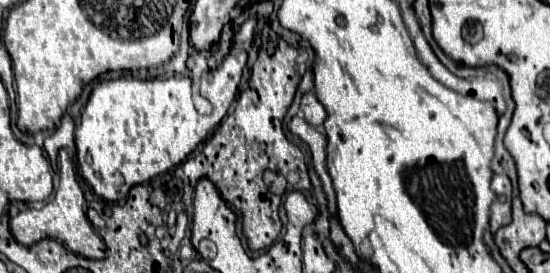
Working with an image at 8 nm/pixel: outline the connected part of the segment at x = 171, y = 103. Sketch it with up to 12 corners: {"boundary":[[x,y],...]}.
{"boundary":[[257,21],[221,67],[121,77],[93,89],[75,129],[81,175],[119,203],[167,173],[237,97]]}

